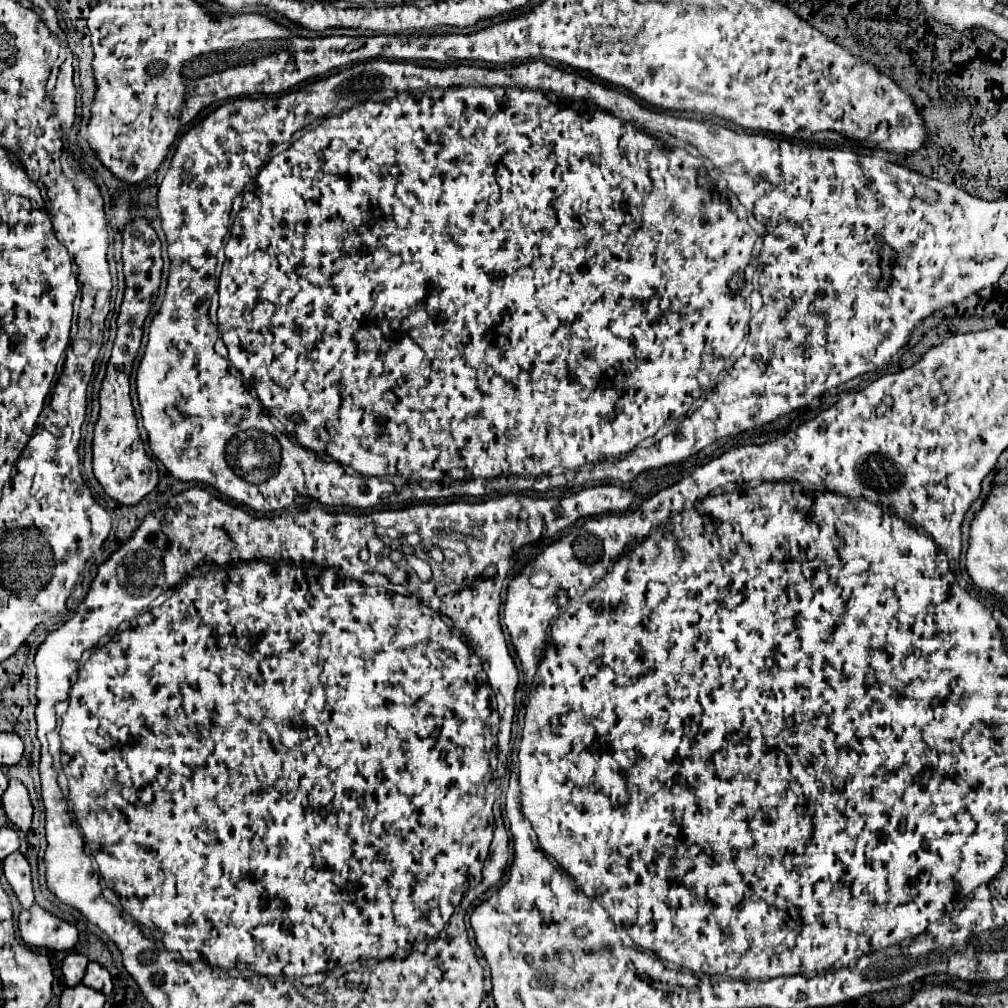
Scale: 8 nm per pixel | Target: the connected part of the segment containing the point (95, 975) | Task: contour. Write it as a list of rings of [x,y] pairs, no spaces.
[[[90,962],[90,964],[88,964],[82,982],[84,982],[86,986],[94,988],[94,990],[104,992],[106,996],[110,996],[110,992],[112,992],[112,976],[110,976],[110,972],[108,972],[104,966],[100,966],[98,962]]]

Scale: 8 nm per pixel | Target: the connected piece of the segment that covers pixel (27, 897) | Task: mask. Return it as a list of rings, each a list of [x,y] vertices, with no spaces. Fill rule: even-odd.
[[[20,852],[10,854],[4,860],[4,874],[14,894],[18,896],[22,908],[30,908],[34,904],[34,892],[32,892],[32,876],[28,860]]]

